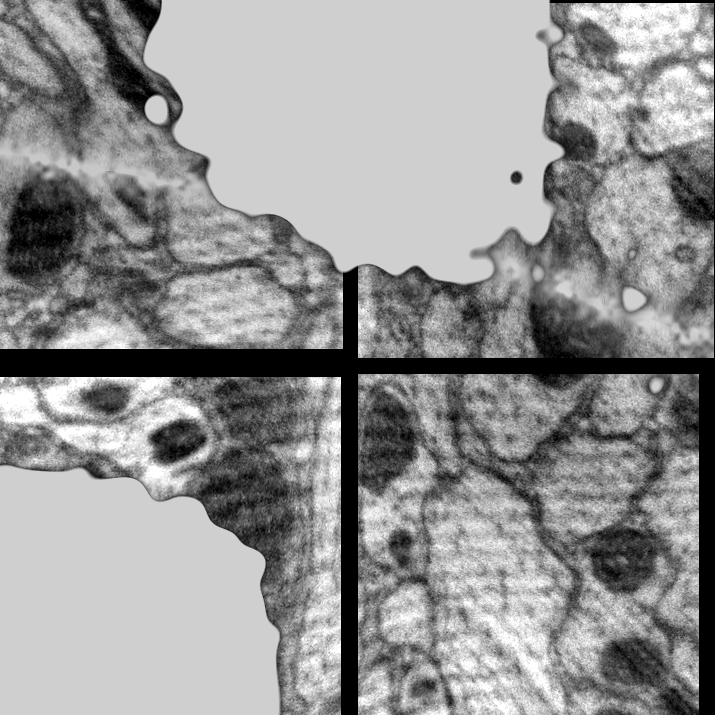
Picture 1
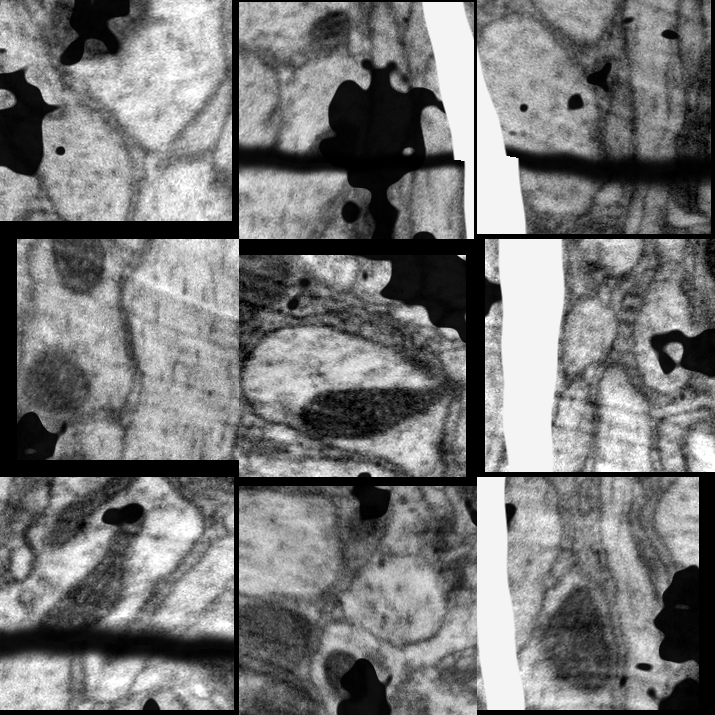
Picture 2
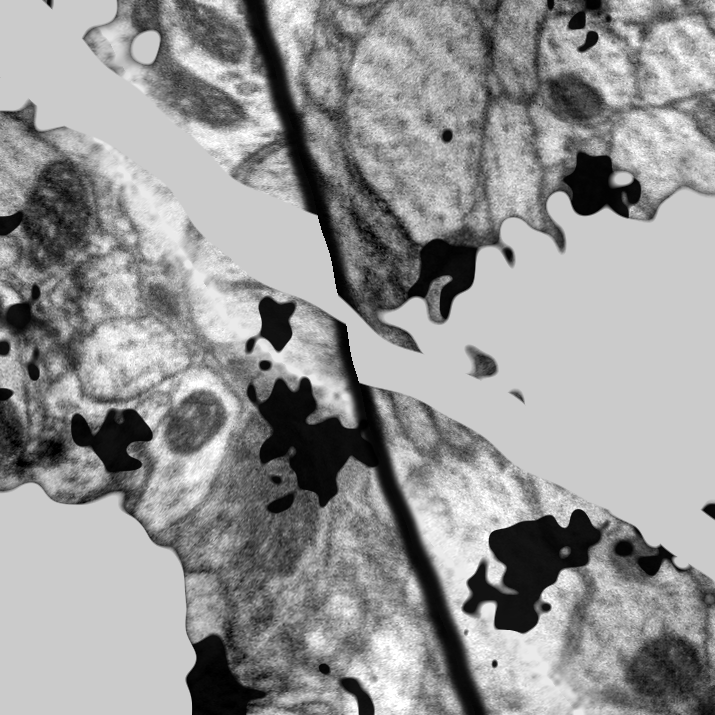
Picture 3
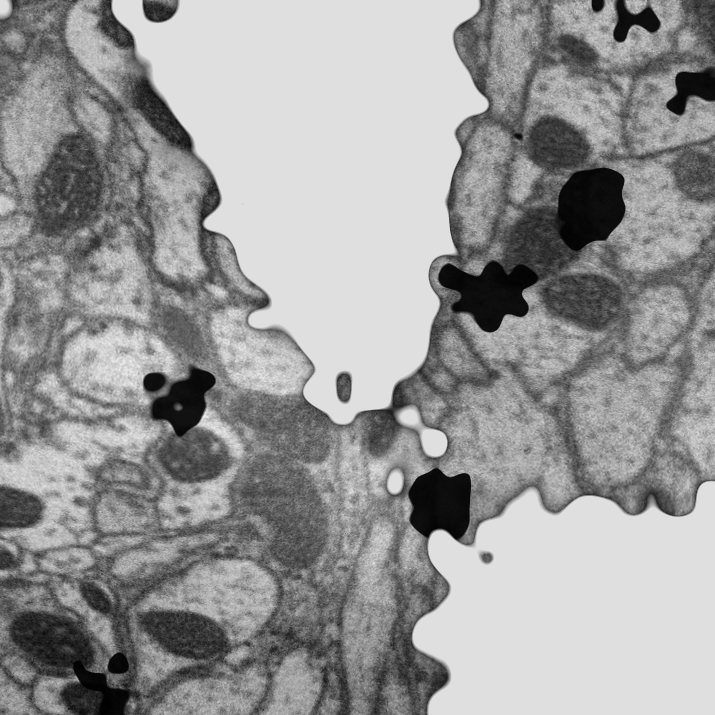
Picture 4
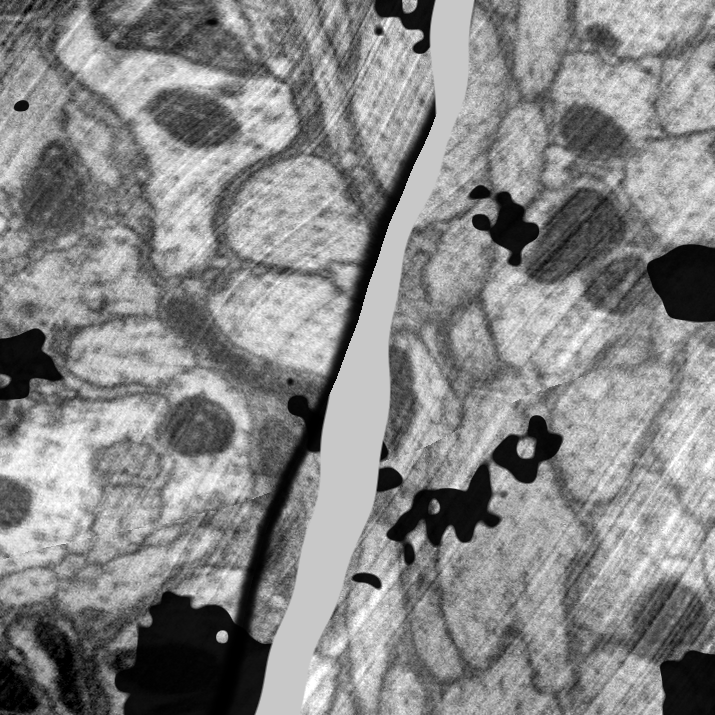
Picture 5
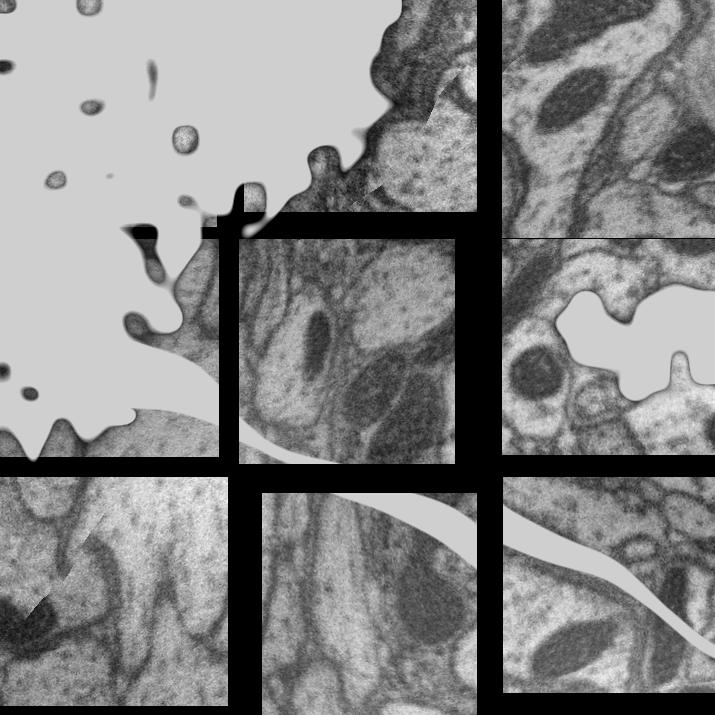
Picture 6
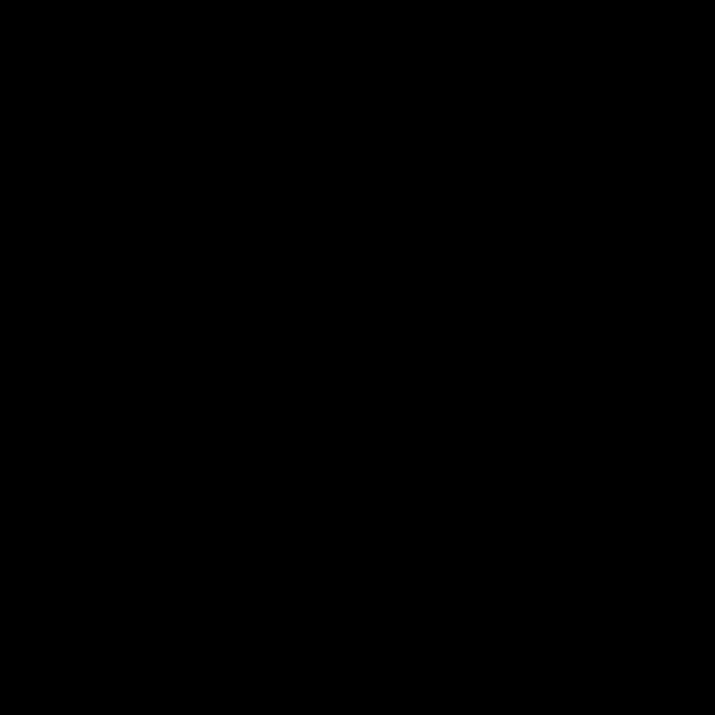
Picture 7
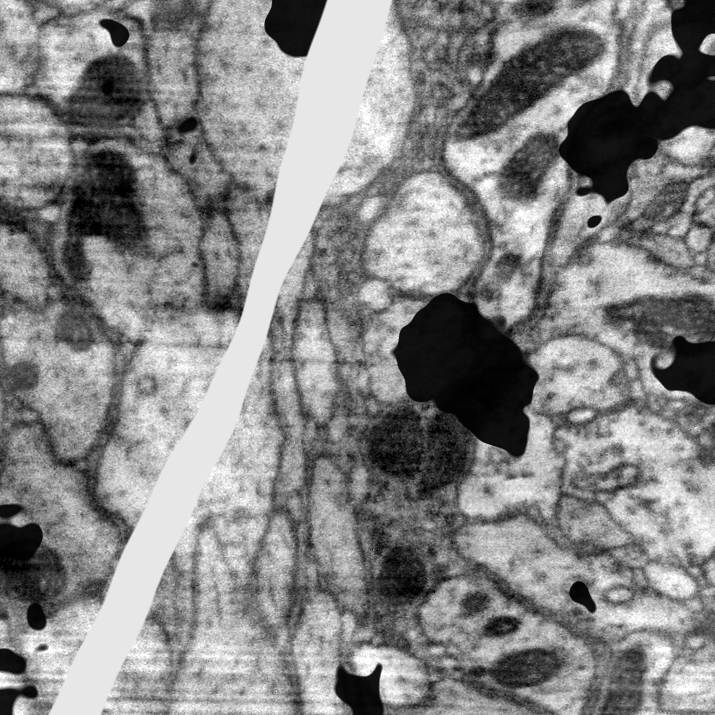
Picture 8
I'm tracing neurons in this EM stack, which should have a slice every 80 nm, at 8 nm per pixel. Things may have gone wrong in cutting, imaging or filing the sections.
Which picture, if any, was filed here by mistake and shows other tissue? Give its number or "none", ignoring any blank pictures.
none

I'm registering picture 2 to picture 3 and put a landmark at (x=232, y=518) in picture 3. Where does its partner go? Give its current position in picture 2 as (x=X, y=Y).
(x=263, y=300)

